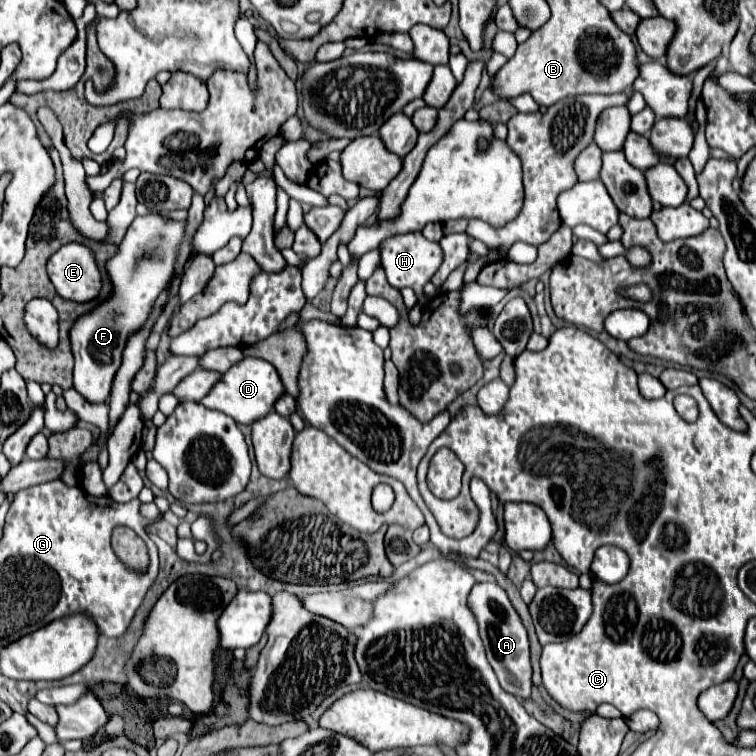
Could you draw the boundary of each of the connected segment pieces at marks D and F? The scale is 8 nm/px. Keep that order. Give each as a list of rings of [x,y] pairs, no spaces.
[[[244,357],[240,363],[234,363],[226,373],[222,373],[220,381],[214,383],[214,387],[202,399],[202,403],[206,407],[210,407],[210,409],[218,409],[218,411],[226,413],[236,423],[250,425],[256,419],[260,419],[266,413],[270,413],[274,403],[276,403],[276,399],[282,393],[284,393],[284,387],[280,383],[280,377],[278,377],[276,369],[268,361],[256,359],[256,357]]]
[[[138,215],[128,227],[116,253],[106,261],[112,293],[92,311],[80,315],[70,329],[70,349],[74,355],[74,387],[88,401],[106,401],[112,381],[122,365],[122,351],[128,337],[148,321],[158,297],[168,289],[168,301],[178,295],[182,275],[176,273],[176,259],[186,237],[186,221],[172,221],[164,215]]]

